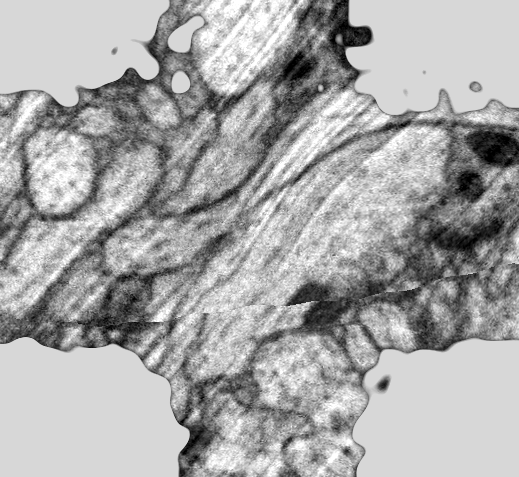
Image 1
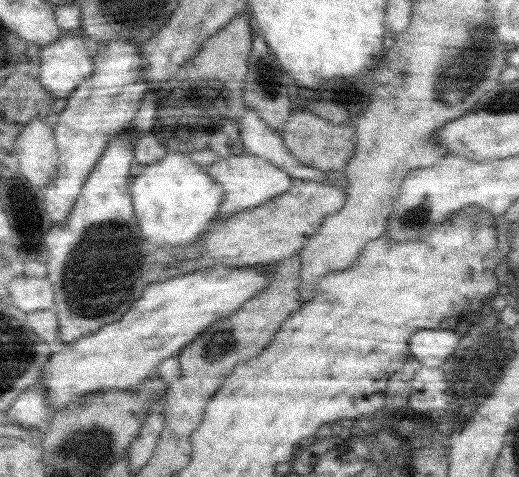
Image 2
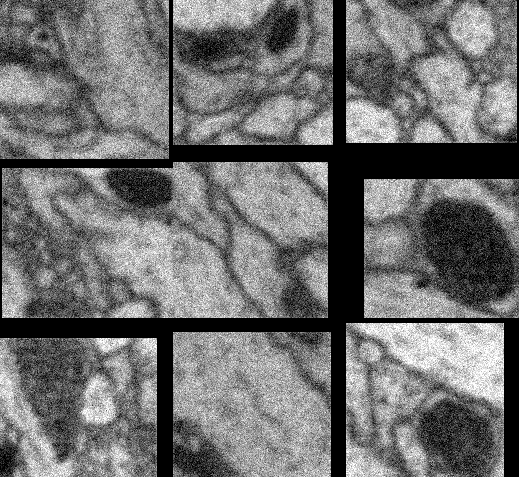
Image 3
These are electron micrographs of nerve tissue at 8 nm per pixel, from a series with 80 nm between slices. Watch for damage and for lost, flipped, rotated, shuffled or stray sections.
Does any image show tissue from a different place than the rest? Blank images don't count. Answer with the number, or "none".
none

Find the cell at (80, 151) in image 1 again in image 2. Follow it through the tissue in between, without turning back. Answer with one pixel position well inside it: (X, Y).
(173, 198)

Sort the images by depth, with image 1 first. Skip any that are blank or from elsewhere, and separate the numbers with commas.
1, 2, 3

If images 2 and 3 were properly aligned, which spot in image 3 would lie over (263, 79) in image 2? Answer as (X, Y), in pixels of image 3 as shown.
(285, 38)

